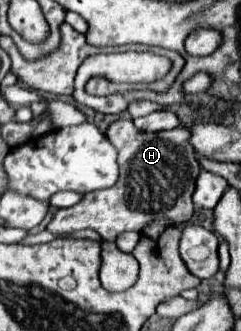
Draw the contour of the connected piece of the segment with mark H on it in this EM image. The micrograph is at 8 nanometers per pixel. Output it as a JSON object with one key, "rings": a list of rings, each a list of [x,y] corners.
{"rings":[[[116,120],[106,128],[106,138],[118,152],[120,176],[114,186],[88,192],[72,208],[56,212],[48,230],[54,234],[68,234],[76,230],[96,230],[104,240],[116,240],[126,230],[142,232],[152,220],[168,220],[172,224],[186,224],[194,212],[194,182],[200,172],[198,156],[188,144],[188,130],[174,128],[164,132],[138,132],[132,120]]]}

